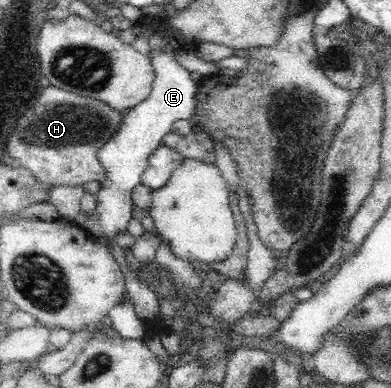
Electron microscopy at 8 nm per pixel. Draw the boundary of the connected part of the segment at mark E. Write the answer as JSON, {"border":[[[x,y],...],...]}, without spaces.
{"border":[[[166,33],[172,38],[170,46],[172,50],[156,52],[152,50],[151,65],[155,73],[153,88],[140,104],[132,107],[132,110],[123,118],[119,131],[104,144],[104,148],[98,152],[98,161],[105,171],[107,179],[101,184],[97,195],[96,210],[94,216],[84,217],[82,213],[74,220],[74,223],[83,228],[90,237],[106,245],[108,236],[116,236],[116,232],[127,230],[128,220],[132,218],[132,199],[130,198],[132,190],[141,184],[141,176],[147,167],[147,161],[150,154],[161,146],[162,140],[176,120],[191,120],[197,130],[205,132],[203,126],[203,110],[195,98],[197,90],[200,90],[199,84],[194,82],[187,72],[176,60],[174,52],[178,52],[180,46],[180,36]]]}

